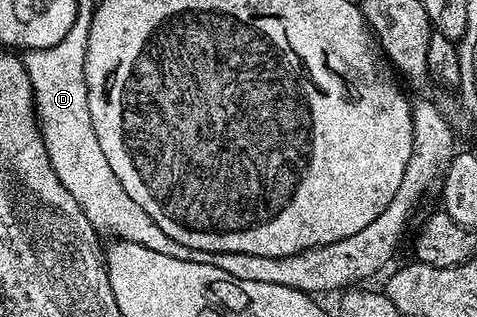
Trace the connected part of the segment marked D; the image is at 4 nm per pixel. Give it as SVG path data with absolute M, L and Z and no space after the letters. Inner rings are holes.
M72 24L70 32L66 32L58 44L45 50L29 50L22 58L34 92L38 129L44 137L50 164L58 180L62 180L62 188L66 188L66 192L78 200L82 212L86 212L90 224L101 235L113 234L113 239L142 244L142 248L162 252L162 256L194 260L198 264L214 264L214 268L222 268L222 272L230 272L230 276L238 280L286 284L286 288L301 290L303 294L321 296L327 290L339 291L349 284L363 283L360 282L363 278L374 277L395 256L420 197L432 185L437 185L438 177L457 149L452 126L444 119L443 112L428 98L415 99L412 102L412 147L410 160L406 160L402 184L398 184L394 200L382 208L378 220L370 220L362 232L354 232L354 236L346 236L346 240L315 246L294 256L250 256L246 252L215 254L186 248L178 244L178 240L170 240L170 236L166 236L166 232L162 232L162 228L158 228L158 224L154 224L154 220L150 220L150 216L146 216L146 212L142 212L142 208L138 208L138 204L126 196L126 188L122 188L122 183L118 181L118 176L114 176L102 153L102 144L98 144L98 136L94 136L94 124L90 120L84 71L87 43L88 34L84 31L84 24Z

